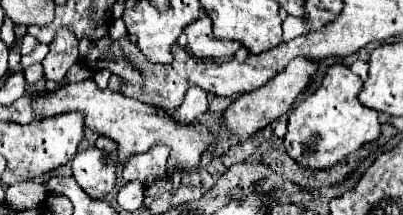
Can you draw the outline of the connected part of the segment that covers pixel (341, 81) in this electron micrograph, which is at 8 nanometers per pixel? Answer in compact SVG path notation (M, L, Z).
M333 64L327 70L321 86L309 98L297 104L297 108L289 114L285 134L285 150L297 164L309 170L333 168L363 144L379 138L381 124L377 120L377 112L365 108L357 98L361 88L363 80L357 74L343 64Z

